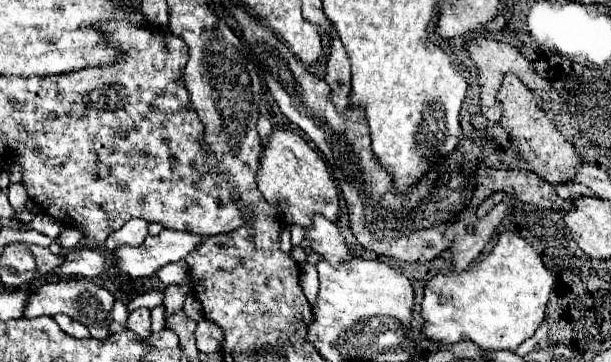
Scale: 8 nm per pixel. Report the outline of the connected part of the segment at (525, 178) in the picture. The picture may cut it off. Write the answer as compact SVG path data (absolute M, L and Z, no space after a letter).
M479 168L475 178L477 178L477 186L475 186L471 206L479 206L489 194L503 190L507 194L517 196L517 200L533 204L537 208L573 210L573 202L559 198L555 186L543 182L543 178L539 178L535 172Z

